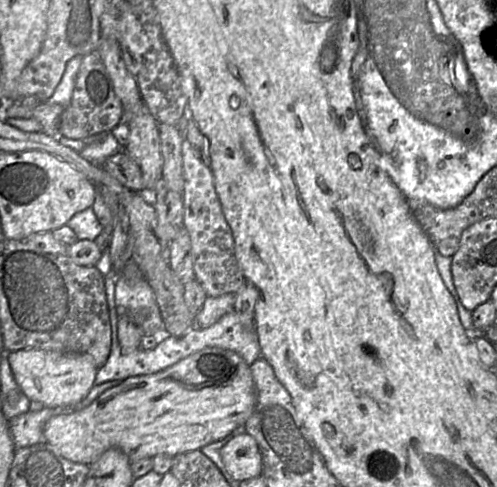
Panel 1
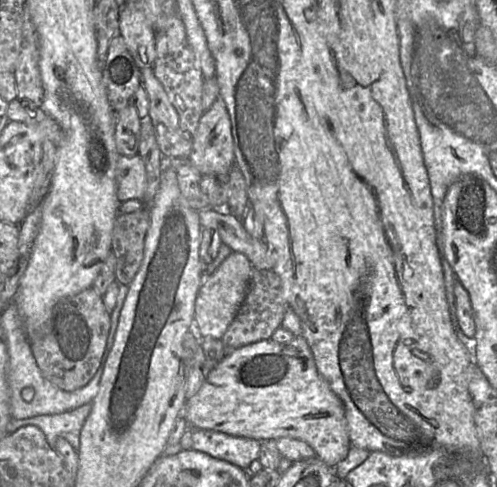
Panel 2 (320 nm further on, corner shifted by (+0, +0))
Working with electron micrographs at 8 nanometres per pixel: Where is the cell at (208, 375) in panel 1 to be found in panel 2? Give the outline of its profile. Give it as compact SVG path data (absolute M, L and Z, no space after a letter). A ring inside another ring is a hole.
M301 336L288 344L271 339L254 342L236 349L212 369L200 390L187 399L182 415L189 429L222 432L258 441L294 438L306 442L327 466L334 469L347 457L351 447L345 409L340 398L319 374L312 352Z

